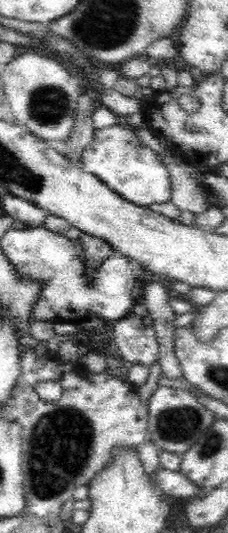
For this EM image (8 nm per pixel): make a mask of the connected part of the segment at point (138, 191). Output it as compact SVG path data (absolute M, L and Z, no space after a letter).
M123 123L97 129L81 155L82 170L96 176L128 202L139 206L171 200L171 177L163 161L147 143L142 143L134 128Z

